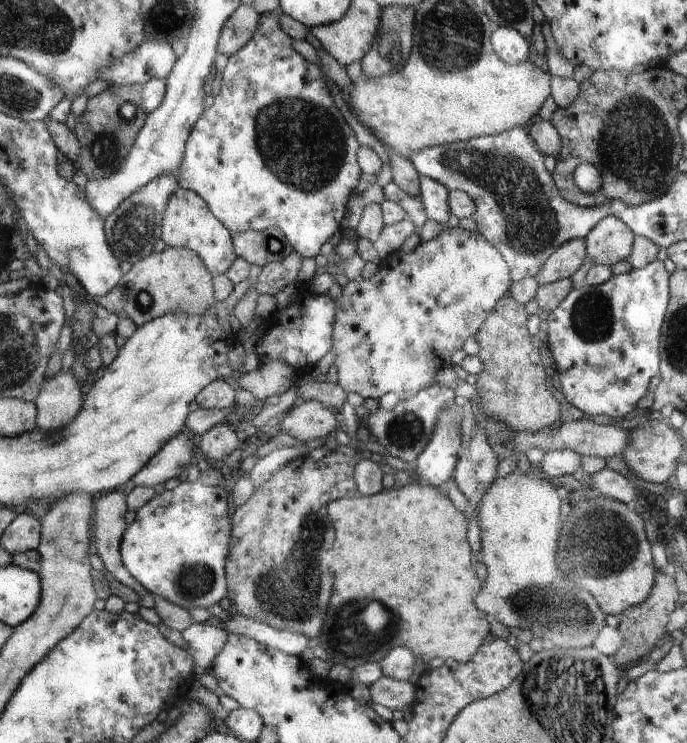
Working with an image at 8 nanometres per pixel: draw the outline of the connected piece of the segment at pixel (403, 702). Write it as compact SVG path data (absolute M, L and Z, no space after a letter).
M384 674L369 689L372 703L382 704L392 711L410 706L410 702L416 698L409 682L394 680Z

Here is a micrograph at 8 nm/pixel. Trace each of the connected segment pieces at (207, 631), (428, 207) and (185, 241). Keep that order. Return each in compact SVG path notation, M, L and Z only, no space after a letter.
M195 622L183 632L183 637L189 644L191 656L196 660L196 675L199 679L211 671L218 653L228 640L228 632L222 627Z
M428 176L419 177L421 189L422 207L427 214L427 220L434 220L444 227L451 215L449 207L449 189L440 184L438 180L432 180Z
M180 186L175 191L170 198L163 223L163 240L166 246L194 249L205 260L214 277L225 274L236 260L236 249L232 248L228 229L218 220L205 197L194 190Z

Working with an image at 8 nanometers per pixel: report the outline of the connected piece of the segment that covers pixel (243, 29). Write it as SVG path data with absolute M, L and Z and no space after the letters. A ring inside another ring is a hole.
M241 5L225 23L218 50L226 56L236 55L253 38L260 22L261 15L257 9Z

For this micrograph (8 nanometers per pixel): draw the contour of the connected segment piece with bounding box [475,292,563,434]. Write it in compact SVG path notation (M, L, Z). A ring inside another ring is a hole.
M510 292L497 303L481 331L477 332L478 358L482 360L483 369L475 385L486 416L504 422L514 432L534 434L550 428L563 417L558 400L544 384L546 374L540 364L540 350L530 344L526 320L524 306L518 304Z

